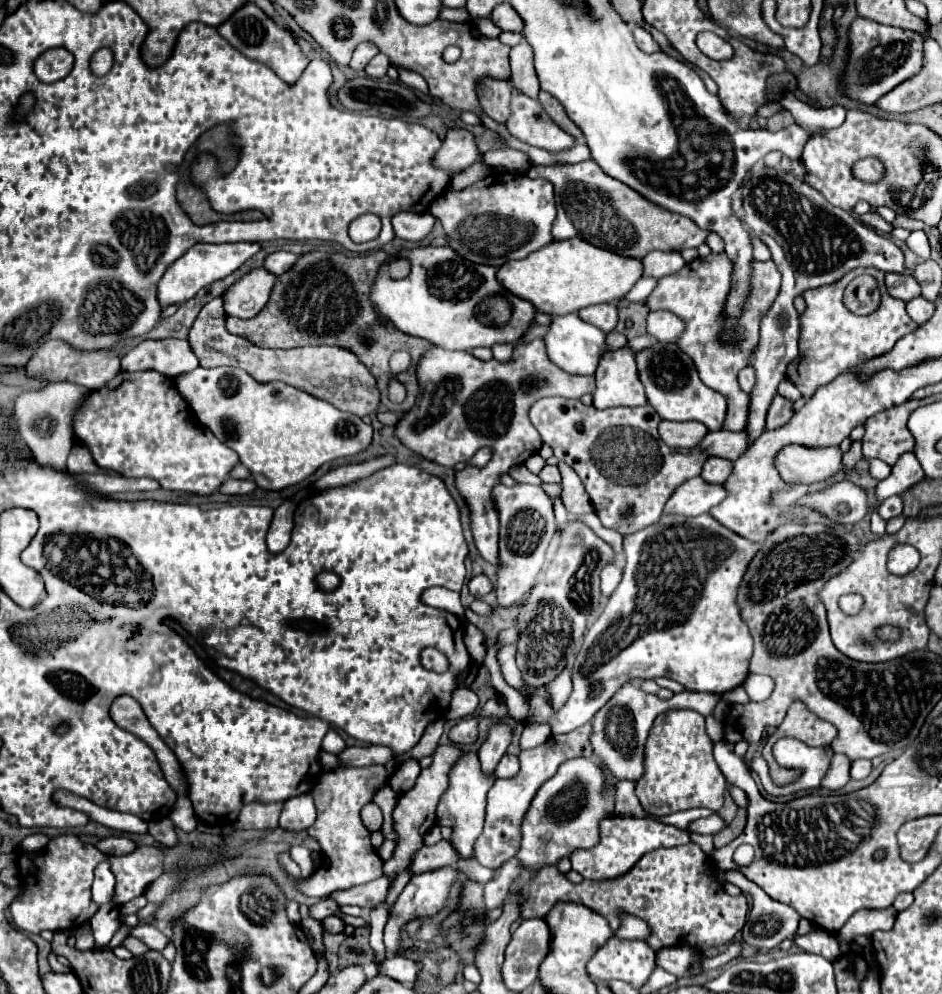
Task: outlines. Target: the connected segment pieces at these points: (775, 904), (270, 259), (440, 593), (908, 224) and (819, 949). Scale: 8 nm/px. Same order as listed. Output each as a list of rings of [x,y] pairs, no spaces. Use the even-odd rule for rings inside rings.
[[[733,869],[733,871],[725,871],[725,879],[727,881],[733,881],[737,887],[741,887],[741,891],[747,891],[751,893],[753,897],[753,907],[749,911],[751,919],[745,923],[741,935],[743,935],[743,943],[751,945],[751,947],[757,947],[757,949],[773,949],[777,947],[783,939],[787,937],[793,937],[797,933],[797,927],[799,927],[799,913],[789,907],[789,905],[783,905],[779,901],[773,901],[769,895],[765,895],[763,889],[759,889],[755,883],[751,883],[741,871]]]
[[[277,251],[277,253],[271,253],[271,255],[265,257],[263,267],[265,267],[269,273],[273,273],[273,275],[281,275],[281,273],[285,273],[295,261],[297,261],[297,255],[295,255],[295,253]]]
[[[431,587],[427,589],[423,595],[421,595],[421,601],[429,607],[435,607],[435,609],[445,609],[457,617],[463,619],[463,607],[461,607],[461,601],[459,601],[459,593],[453,593],[445,587]]]
[[[897,215],[895,221],[893,221],[893,227],[903,227],[903,229],[909,229],[909,231],[915,231],[915,229],[923,229],[925,225],[917,219],[911,219],[909,215]]]
[[[813,929],[813,931],[805,933],[805,935],[797,935],[793,939],[793,943],[801,951],[817,953],[817,955],[829,959],[829,961],[835,961],[841,955],[841,949],[839,949],[839,943],[837,943],[835,935],[829,933],[829,931],[823,931],[823,929]]]

